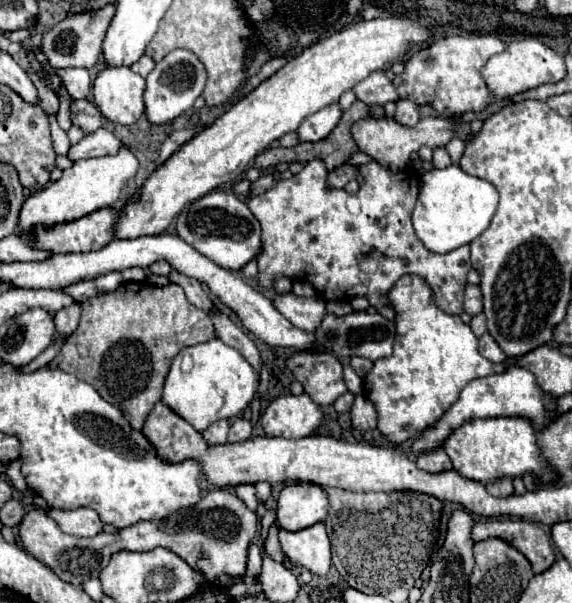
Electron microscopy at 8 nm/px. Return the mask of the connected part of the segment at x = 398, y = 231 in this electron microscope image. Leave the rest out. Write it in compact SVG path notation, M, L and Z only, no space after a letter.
M311 160L293 178L279 180L275 188L267 190L265 194L253 196L247 202L253 216L261 224L261 254L257 256L259 284L263 288L273 288L273 282L277 278L287 276L293 278L295 282L309 282L315 288L317 296L325 302L363 296L379 314L393 320L395 310L389 306L387 300L389 290L401 276L417 274L429 284L437 300L437 308L441 308L447 314L461 314L463 290L467 286L467 272L471 268L469 246L461 246L447 254L433 254L417 238L411 224L411 214L419 194L419 174L387 172L387 168L383 168L377 162L361 166L361 174L365 182L361 184L357 194L351 194L339 188L331 188L327 182L323 160Z

